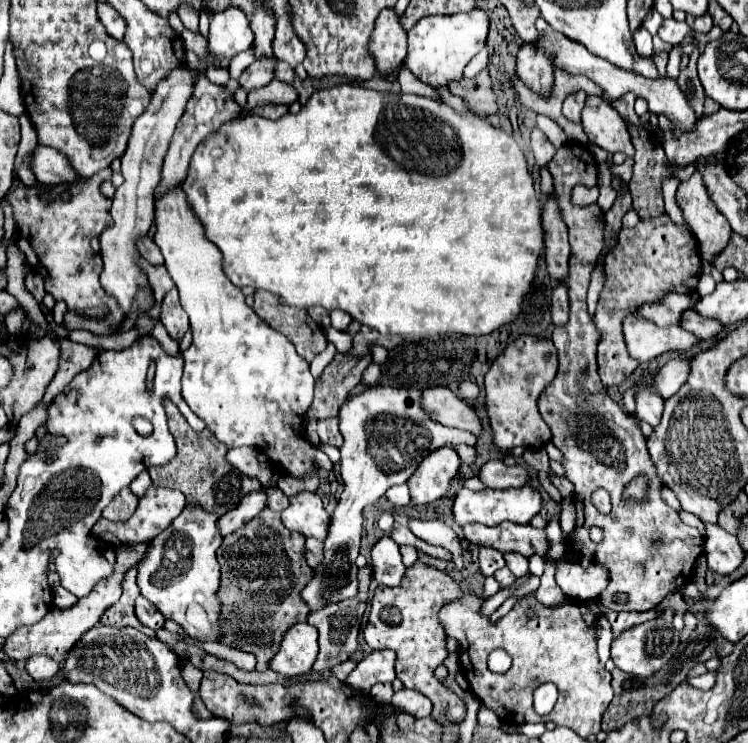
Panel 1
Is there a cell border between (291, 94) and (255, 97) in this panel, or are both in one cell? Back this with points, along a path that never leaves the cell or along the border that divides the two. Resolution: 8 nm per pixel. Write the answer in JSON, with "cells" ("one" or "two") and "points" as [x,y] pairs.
{"cells":"one","points":[[280,90]]}

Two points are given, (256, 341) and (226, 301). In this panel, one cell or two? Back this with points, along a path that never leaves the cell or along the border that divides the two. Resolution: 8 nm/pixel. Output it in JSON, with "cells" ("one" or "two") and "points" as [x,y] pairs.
{"cells":"one","points":[[249,326]]}

